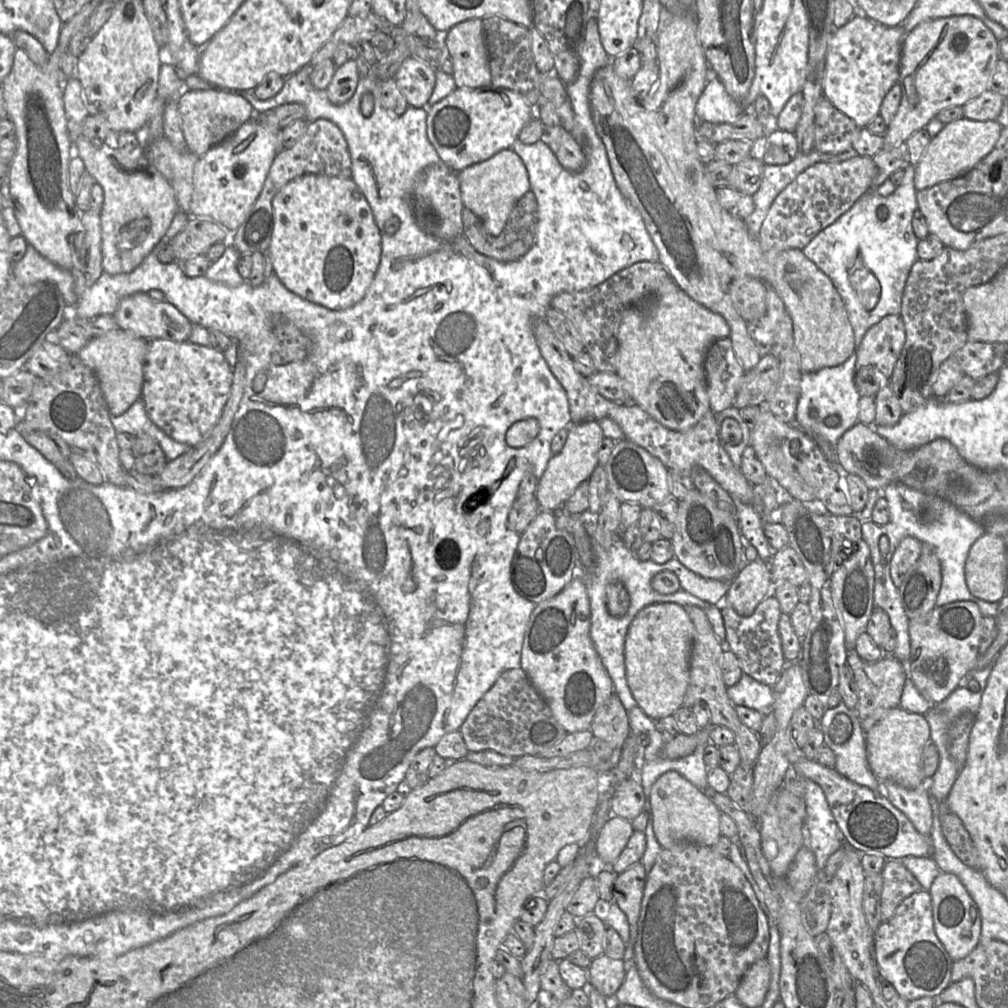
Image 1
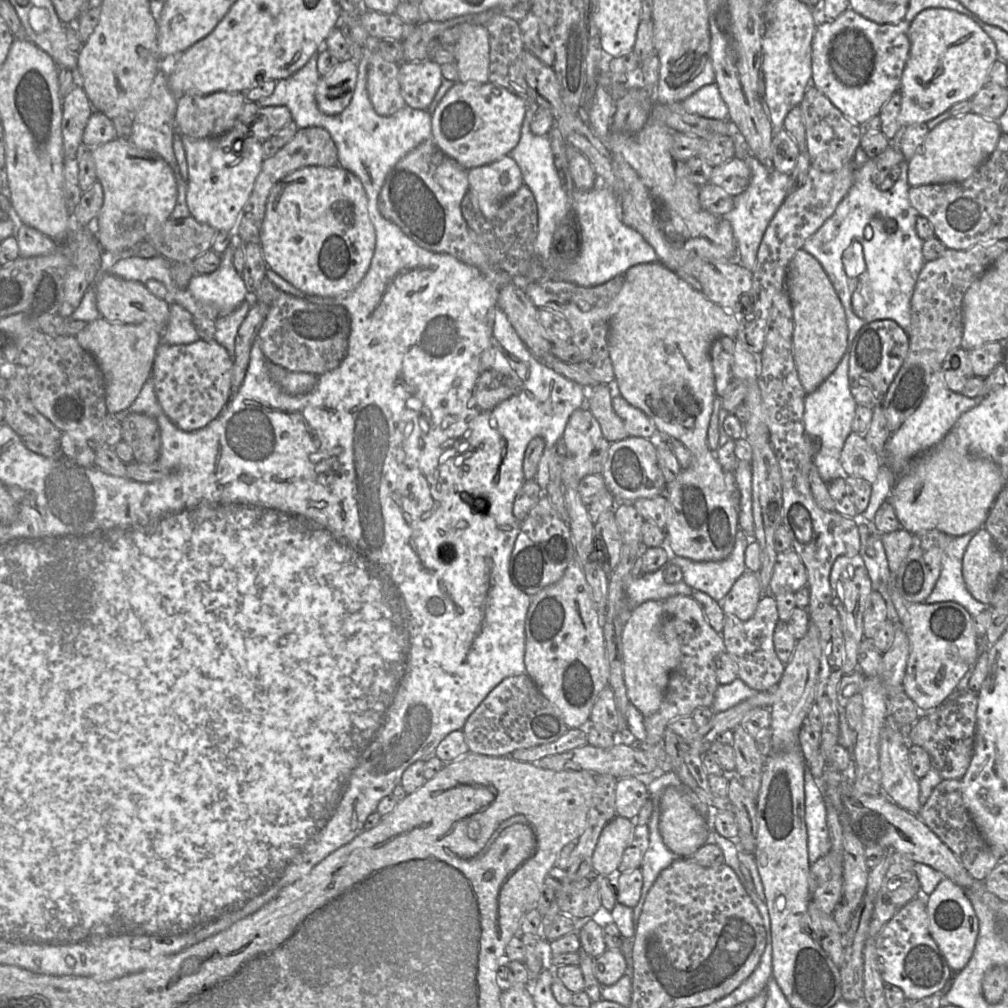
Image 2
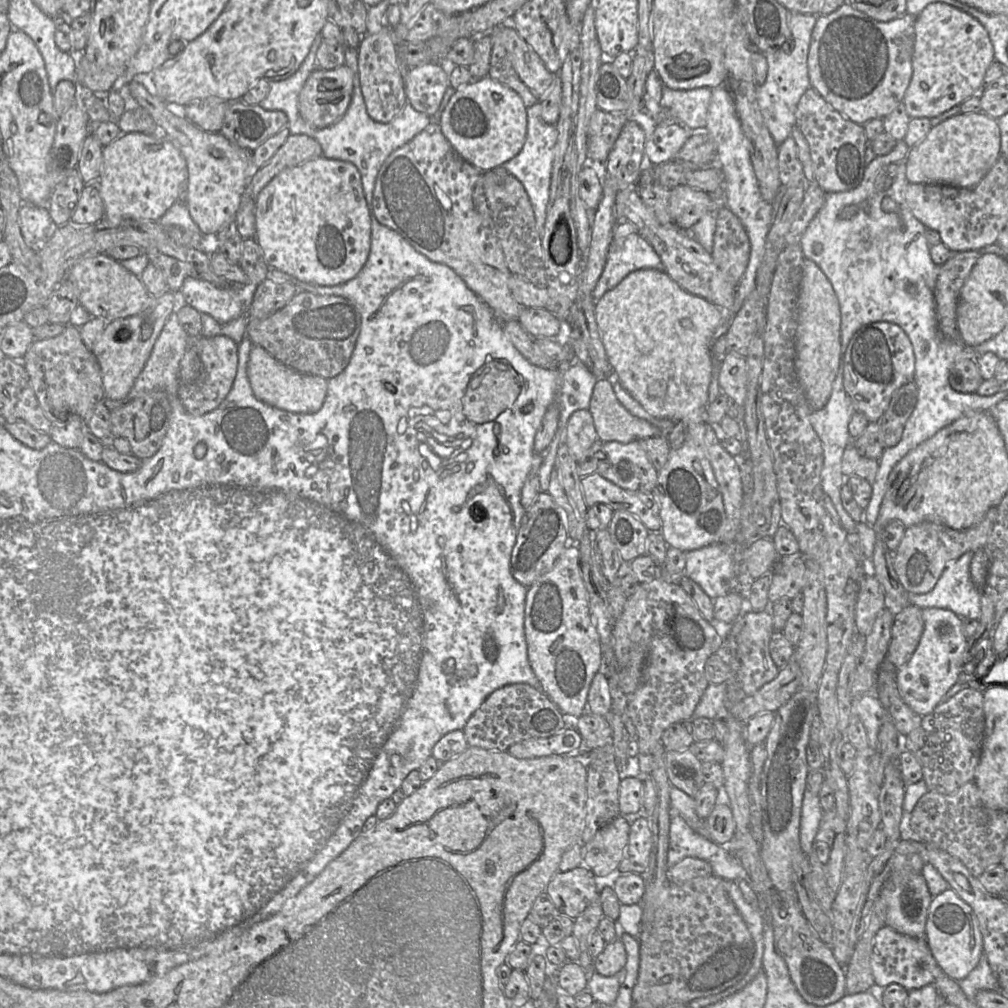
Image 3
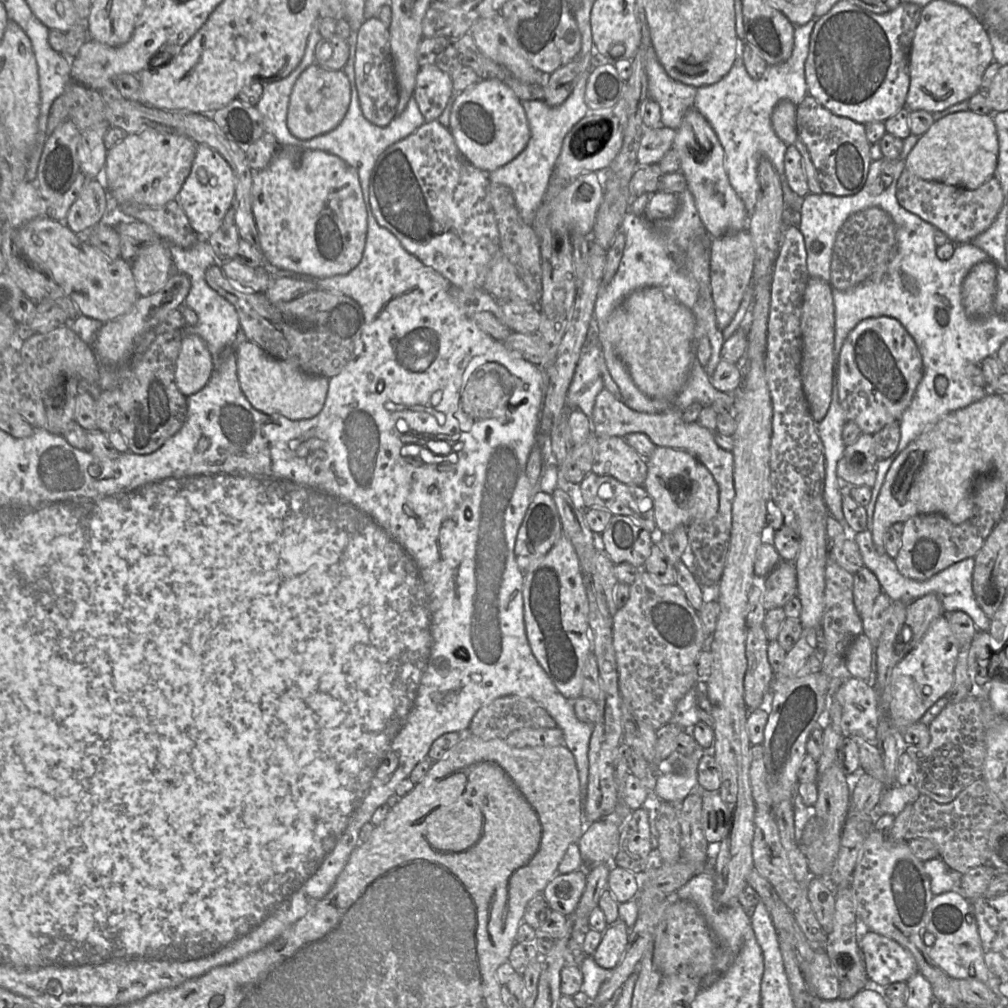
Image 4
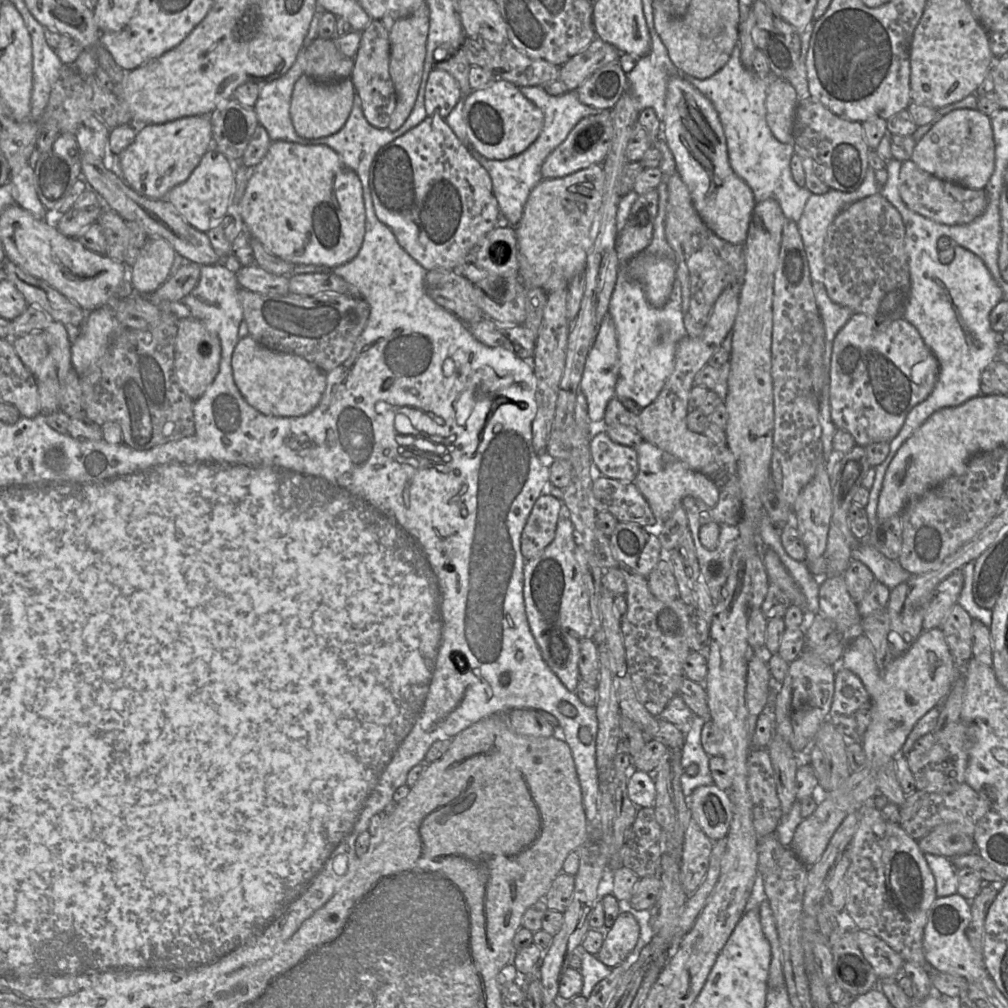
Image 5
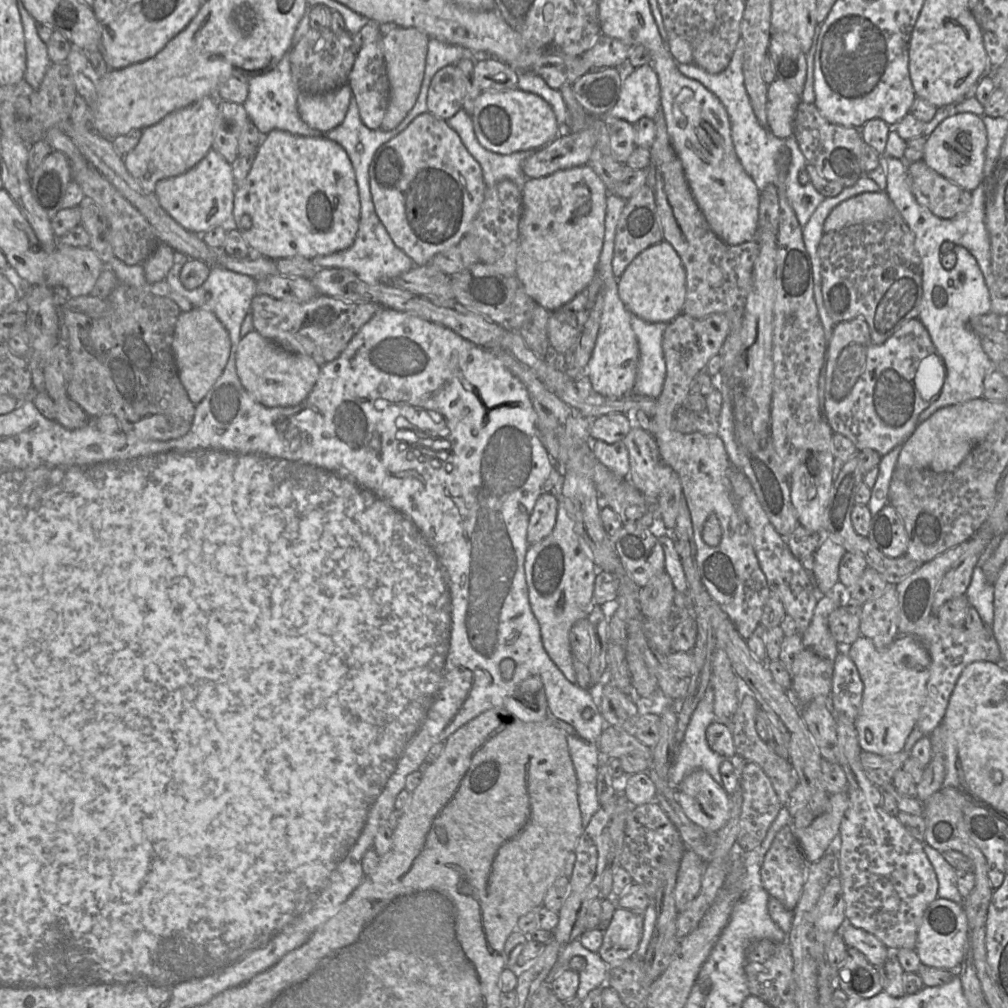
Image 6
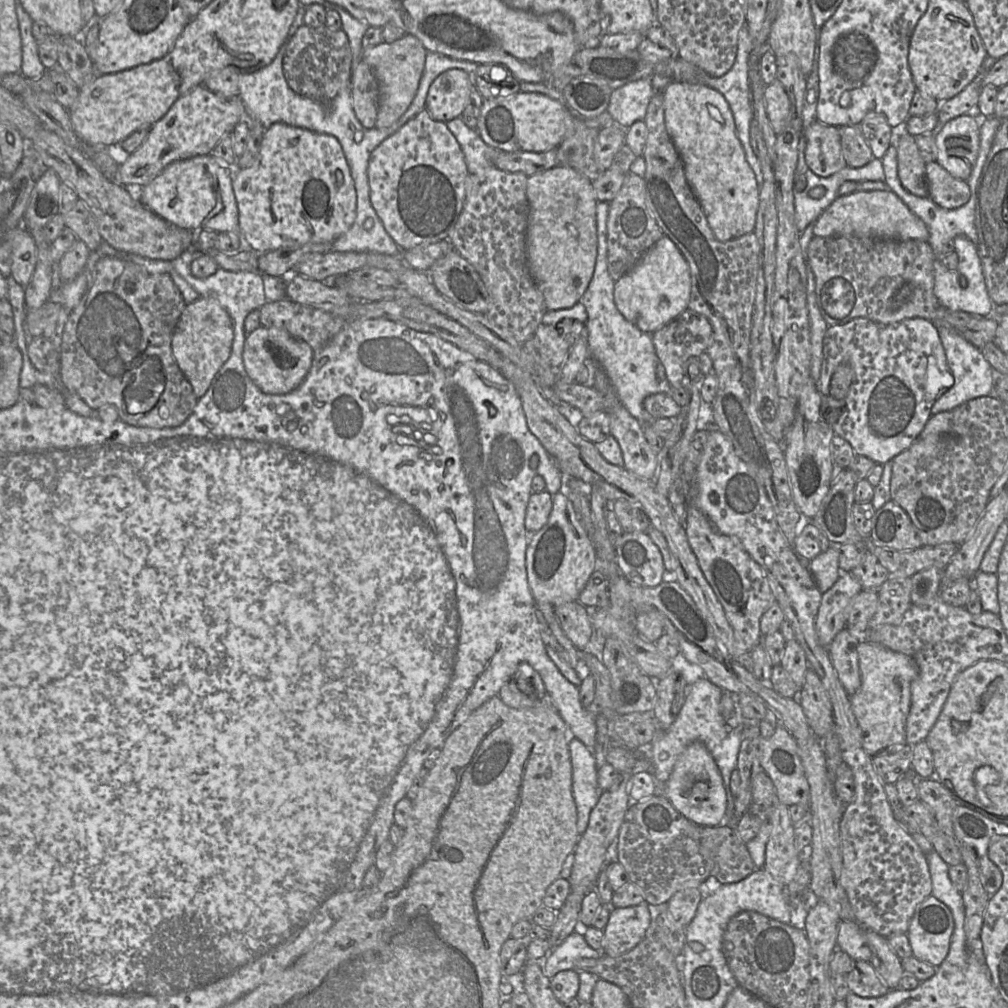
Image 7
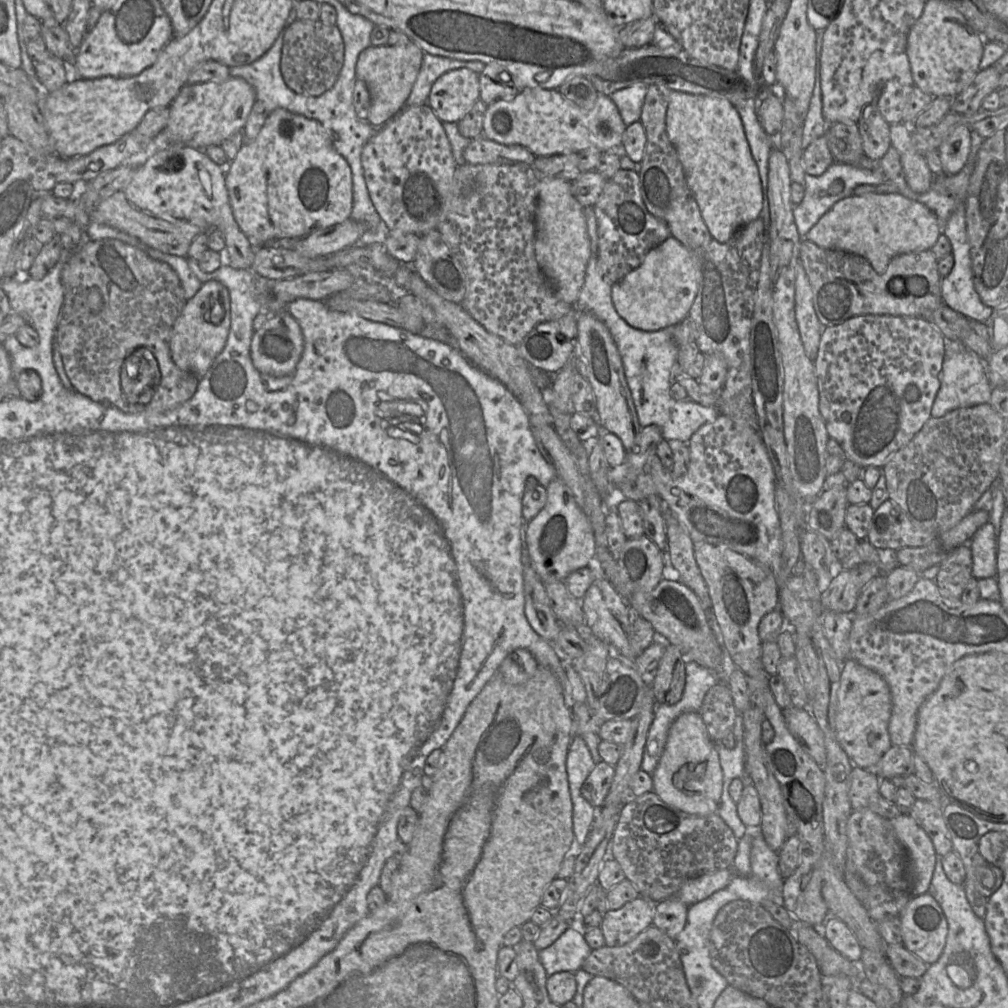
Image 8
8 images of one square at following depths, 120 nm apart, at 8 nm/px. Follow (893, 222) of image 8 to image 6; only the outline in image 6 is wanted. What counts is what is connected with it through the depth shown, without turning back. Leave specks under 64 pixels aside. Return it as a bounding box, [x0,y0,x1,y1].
[823,191,896,234]

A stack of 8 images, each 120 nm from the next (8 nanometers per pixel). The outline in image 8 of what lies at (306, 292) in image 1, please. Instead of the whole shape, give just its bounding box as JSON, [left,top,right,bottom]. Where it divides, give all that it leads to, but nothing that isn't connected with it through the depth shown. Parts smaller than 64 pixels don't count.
[223,108,350,248]

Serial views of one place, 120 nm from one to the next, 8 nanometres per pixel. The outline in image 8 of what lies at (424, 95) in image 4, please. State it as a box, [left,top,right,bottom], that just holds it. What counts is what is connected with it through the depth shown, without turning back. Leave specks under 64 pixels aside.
[427,68,479,123]

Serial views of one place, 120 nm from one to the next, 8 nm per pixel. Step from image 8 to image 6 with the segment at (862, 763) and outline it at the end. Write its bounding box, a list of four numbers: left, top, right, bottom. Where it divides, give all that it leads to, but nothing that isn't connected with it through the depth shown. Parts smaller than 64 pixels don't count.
[841,635,930,756]

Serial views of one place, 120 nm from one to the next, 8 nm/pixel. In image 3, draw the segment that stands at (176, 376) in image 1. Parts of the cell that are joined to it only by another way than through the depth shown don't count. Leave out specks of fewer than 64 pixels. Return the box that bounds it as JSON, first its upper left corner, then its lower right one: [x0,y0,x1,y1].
[178,336,238,415]

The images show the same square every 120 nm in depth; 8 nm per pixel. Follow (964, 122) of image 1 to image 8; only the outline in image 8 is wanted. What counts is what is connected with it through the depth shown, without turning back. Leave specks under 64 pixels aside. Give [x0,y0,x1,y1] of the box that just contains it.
[938,126,971,175]

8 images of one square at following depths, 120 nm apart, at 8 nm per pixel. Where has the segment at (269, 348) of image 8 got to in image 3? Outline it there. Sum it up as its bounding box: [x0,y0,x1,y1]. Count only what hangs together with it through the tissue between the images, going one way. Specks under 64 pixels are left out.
[247,344,327,414]

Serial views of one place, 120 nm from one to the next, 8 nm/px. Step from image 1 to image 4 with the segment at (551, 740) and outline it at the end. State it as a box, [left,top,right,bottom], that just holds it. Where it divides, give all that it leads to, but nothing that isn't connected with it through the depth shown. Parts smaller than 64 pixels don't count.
[466,695,556,740]

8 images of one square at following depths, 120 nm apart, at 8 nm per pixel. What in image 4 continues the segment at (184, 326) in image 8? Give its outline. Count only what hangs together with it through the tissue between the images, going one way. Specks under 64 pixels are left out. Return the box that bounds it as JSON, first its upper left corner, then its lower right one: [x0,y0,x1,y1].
[175,334,213,397]

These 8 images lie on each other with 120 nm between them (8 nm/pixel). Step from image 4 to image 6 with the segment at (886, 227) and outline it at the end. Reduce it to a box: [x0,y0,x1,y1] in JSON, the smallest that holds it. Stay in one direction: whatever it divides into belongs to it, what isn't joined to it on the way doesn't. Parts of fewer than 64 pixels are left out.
[818,210,922,345]

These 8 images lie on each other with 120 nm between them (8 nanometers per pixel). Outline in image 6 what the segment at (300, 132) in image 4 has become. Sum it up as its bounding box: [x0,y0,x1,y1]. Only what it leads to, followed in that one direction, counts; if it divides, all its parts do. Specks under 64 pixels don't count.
[297,83,352,132]

